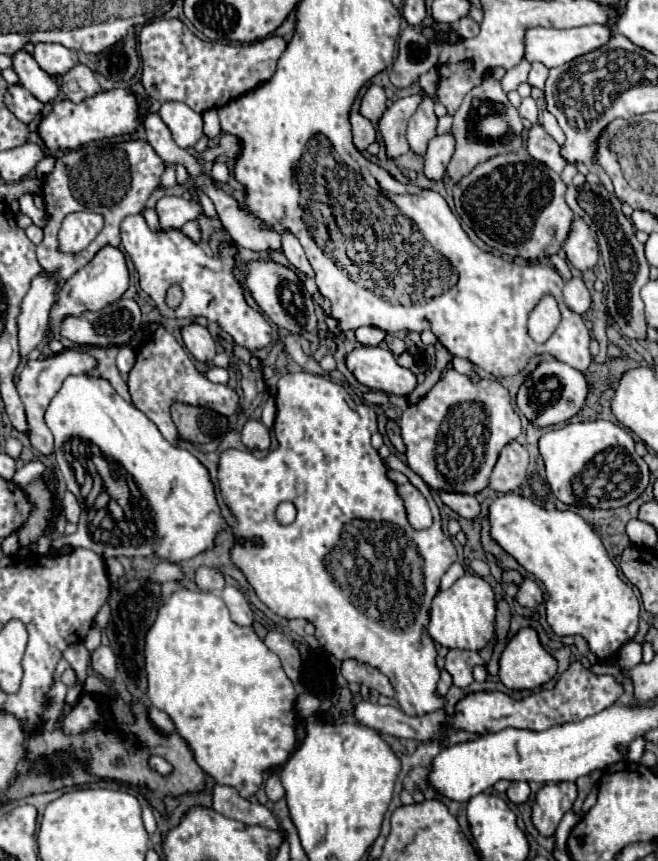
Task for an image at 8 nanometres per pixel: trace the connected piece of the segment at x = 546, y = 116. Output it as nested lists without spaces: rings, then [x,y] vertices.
[[[543,99],[541,106],[540,123],[544,126],[546,132],[548,132],[560,146],[563,145],[566,139],[565,135],[560,129],[556,118],[546,109],[545,99]]]

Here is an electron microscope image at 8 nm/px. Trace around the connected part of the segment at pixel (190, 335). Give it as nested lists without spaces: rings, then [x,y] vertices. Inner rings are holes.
[[[188,324],[182,328],[182,340],[188,352],[198,360],[198,362],[210,362],[216,354],[216,344],[210,332],[200,326],[200,324]]]

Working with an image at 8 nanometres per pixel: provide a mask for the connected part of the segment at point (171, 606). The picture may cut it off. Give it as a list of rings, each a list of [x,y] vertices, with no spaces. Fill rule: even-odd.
[[[178,590],[158,610],[156,622],[152,624],[152,628],[146,634],[146,648],[144,648],[144,654],[146,654],[146,674],[148,674],[148,698],[150,698],[152,706],[156,706],[158,710],[162,710],[162,712],[166,712],[170,716],[170,720],[176,726],[176,732],[190,746],[196,764],[200,764],[200,768],[208,776],[212,776],[218,784],[236,788],[242,798],[250,798],[260,788],[262,774],[266,770],[270,770],[270,768],[282,766],[290,758],[290,750],[294,750],[294,746],[296,746],[296,732],[294,732],[294,724],[296,724],[296,712],[294,712],[296,692],[294,692],[294,686],[288,680],[288,676],[282,672],[282,664],[280,664],[278,656],[274,656],[274,652],[270,652],[264,646],[264,642],[256,636],[256,632],[252,628],[236,626],[230,620],[226,604],[220,598],[212,598],[212,596],[216,596],[216,594],[212,594],[212,592],[196,592],[196,590]]]

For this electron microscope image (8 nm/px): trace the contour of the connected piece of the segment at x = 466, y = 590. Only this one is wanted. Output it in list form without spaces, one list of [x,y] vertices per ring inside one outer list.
[[[466,574],[460,580],[456,580],[450,590],[436,594],[430,610],[428,634],[440,646],[478,652],[494,638],[494,616],[496,600],[490,584],[476,574]]]

